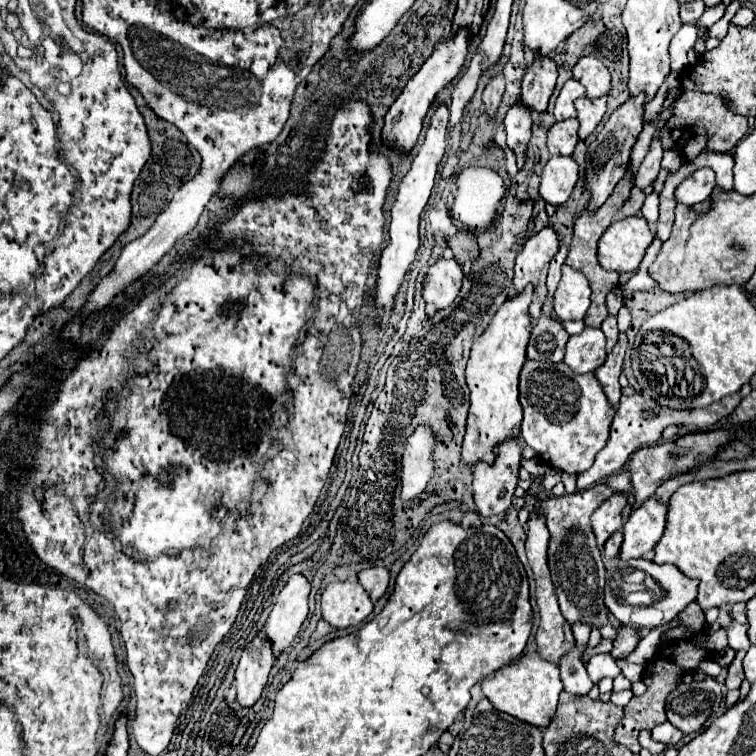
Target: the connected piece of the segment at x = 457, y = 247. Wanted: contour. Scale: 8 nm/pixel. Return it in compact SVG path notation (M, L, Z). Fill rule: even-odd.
M458 232L452 240L448 240L450 250L454 252L454 258L458 264L474 262L480 256L480 248L476 244L476 236L468 236L466 232Z

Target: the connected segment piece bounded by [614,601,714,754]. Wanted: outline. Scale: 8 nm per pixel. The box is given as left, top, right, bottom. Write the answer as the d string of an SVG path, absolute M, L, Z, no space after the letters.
M690 602L674 620L676 620L680 626L688 628L690 632L688 632L684 638L680 638L680 640L664 642L664 644L658 646L656 654L654 654L654 656L646 662L646 666L644 666L644 676L642 676L642 680L644 680L644 684L648 686L648 690L646 690L642 696L634 696L634 698L630 700L630 704L624 708L624 718L622 718L620 724L616 726L614 740L616 740L618 744L624 744L626 748L630 748L634 754L640 752L638 732L640 732L642 728L654 728L656 724L666 722L664 702L666 702L666 696L678 686L680 676L684 676L684 674L688 674L688 672L696 672L698 666L700 666L704 660L708 660L708 658L714 656L710 650L706 650L704 646L700 646L700 644L706 642L708 634L702 632L704 626L706 626L706 618L704 618L704 610L698 606L698 602Z

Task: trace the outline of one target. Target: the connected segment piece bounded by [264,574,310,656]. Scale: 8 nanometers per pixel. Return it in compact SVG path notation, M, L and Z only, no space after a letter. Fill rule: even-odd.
M292 574L276 598L276 604L266 620L264 634L272 640L274 656L286 650L298 636L308 618L310 582L304 574Z

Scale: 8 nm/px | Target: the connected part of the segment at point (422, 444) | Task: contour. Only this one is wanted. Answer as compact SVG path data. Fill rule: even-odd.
M418 426L406 440L400 458L400 482L402 500L418 498L434 476L434 448L438 444L430 426Z

